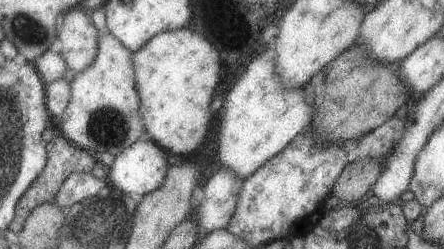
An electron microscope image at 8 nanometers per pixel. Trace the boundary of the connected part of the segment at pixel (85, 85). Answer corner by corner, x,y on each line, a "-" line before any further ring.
100,31
98,55
94,63
84,71
76,73
71,82
70,103
56,121
62,127
56,131
60,131
79,148
91,153
106,151
115,157
138,141
138,137
146,129
139,110
140,96
136,85
133,53
110,31

